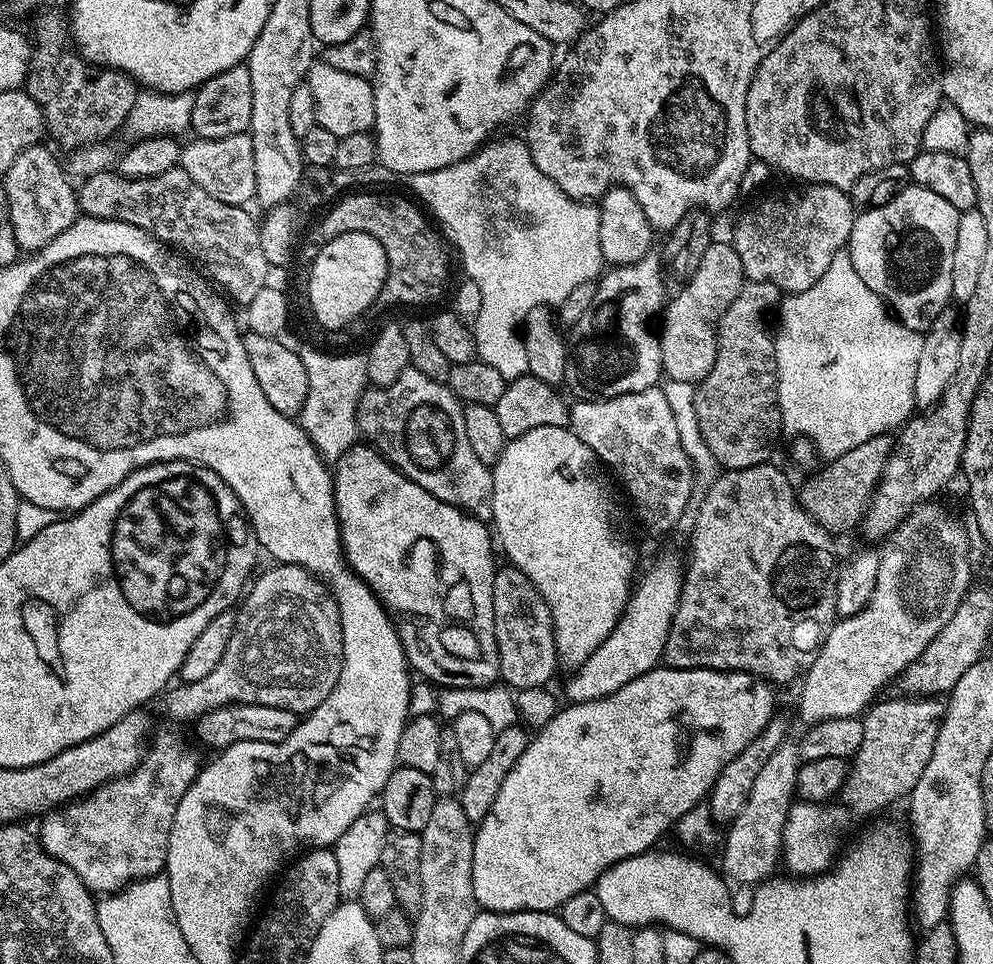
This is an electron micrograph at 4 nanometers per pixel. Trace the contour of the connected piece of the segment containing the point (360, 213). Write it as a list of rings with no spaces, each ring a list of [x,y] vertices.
[[[352,190],[339,197],[320,220],[324,240],[333,240],[347,232],[361,232],[382,242],[382,250],[386,250],[388,277],[376,299],[377,309],[396,308],[399,304],[428,304],[438,299],[448,284],[449,249],[445,237],[437,231],[433,221],[405,196],[391,196],[388,190]]]

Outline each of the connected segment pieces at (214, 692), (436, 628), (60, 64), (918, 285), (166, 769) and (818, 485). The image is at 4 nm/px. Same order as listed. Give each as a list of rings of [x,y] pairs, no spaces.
[[[276,564],[271,567],[260,577],[257,575],[243,593],[236,612],[234,634],[230,634],[230,643],[218,666],[214,666],[214,671],[198,682],[173,687],[163,697],[164,708],[174,719],[196,722],[210,710],[224,708],[227,704],[278,706],[282,710],[307,714],[328,697],[330,690],[334,690],[334,682],[338,682],[342,666],[342,626],[336,599],[326,584],[296,564]]]
[[[367,442],[356,443],[350,450],[346,450],[346,454],[342,454],[340,460],[335,461],[332,485],[334,486],[334,498],[336,499],[336,521],[340,523],[340,541],[344,547],[344,559],[363,578],[368,589],[380,599],[380,603],[384,605],[388,615],[394,618],[396,632],[400,636],[400,641],[404,647],[404,656],[408,660],[409,669],[413,673],[421,672],[419,675],[425,681],[429,681],[441,689],[486,688],[495,685],[501,679],[494,618],[494,580],[498,562],[492,557],[494,536],[489,525],[477,516],[470,516],[463,512],[461,508],[450,506],[438,498],[434,498],[434,494],[422,490],[422,486],[418,486],[418,482],[406,478],[406,474],[398,471],[389,460],[385,460]]]
[[[41,11],[35,17],[36,36],[26,81],[27,94],[42,110],[47,135],[67,150],[107,141],[112,138],[108,136],[125,127],[138,91],[137,81],[117,68],[105,68],[85,60],[74,50],[65,13],[63,16],[52,11]]]
[[[909,186],[886,206],[865,208],[854,222],[846,251],[858,278],[883,298],[901,324],[921,334],[949,307],[954,241],[961,212],[934,190]]]
[[[160,740],[127,776],[49,811],[39,821],[40,845],[46,854],[70,866],[93,894],[111,894],[137,880],[161,875],[178,802],[190,790],[197,771],[196,756],[182,741]]]
[[[891,435],[875,436],[870,438],[870,442],[862,442],[862,446],[854,446],[854,450],[846,450],[846,454],[829,459],[825,463],[828,465],[821,472],[813,471],[811,473],[813,476],[798,488],[800,504],[808,511],[810,518],[814,518],[814,522],[818,522],[818,526],[822,526],[836,538],[840,538],[843,532],[852,532],[855,528],[857,531],[861,527],[864,512],[872,500],[872,491],[876,489],[876,483],[879,482],[882,470],[890,458],[893,443]]]

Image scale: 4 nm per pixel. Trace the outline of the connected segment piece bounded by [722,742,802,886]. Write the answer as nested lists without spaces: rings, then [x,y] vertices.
[[[785,742],[778,746],[759,771],[754,787],[750,790],[750,798],[746,798],[746,806],[727,825],[722,872],[733,885],[756,886],[777,871],[782,860],[786,818],[797,799],[796,771],[801,763],[800,749],[795,743]]]

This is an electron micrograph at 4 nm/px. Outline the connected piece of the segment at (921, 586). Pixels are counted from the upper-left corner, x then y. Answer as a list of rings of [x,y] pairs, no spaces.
[[[921,502],[917,504],[912,513],[891,534],[884,537],[878,548],[880,553],[878,582],[874,584],[874,594],[870,594],[870,602],[866,602],[866,606],[862,610],[858,610],[858,614],[837,619],[832,629],[828,632],[827,638],[824,639],[824,645],[820,647],[820,653],[814,658],[814,662],[810,665],[807,672],[804,673],[802,683],[799,685],[799,687],[801,686],[800,720],[804,723],[804,726],[821,724],[824,720],[833,720],[834,718],[860,716],[881,695],[880,688],[886,687],[888,680],[895,681],[901,676],[924,653],[926,646],[930,646],[930,642],[934,642],[934,638],[940,633],[942,626],[946,626],[946,622],[950,622],[954,618],[958,606],[963,602],[964,596],[968,593],[968,589],[973,583],[972,571],[974,571],[974,565],[967,556],[968,528],[965,525],[960,525],[959,518],[950,509],[943,508],[940,504],[932,503],[936,502]]]

